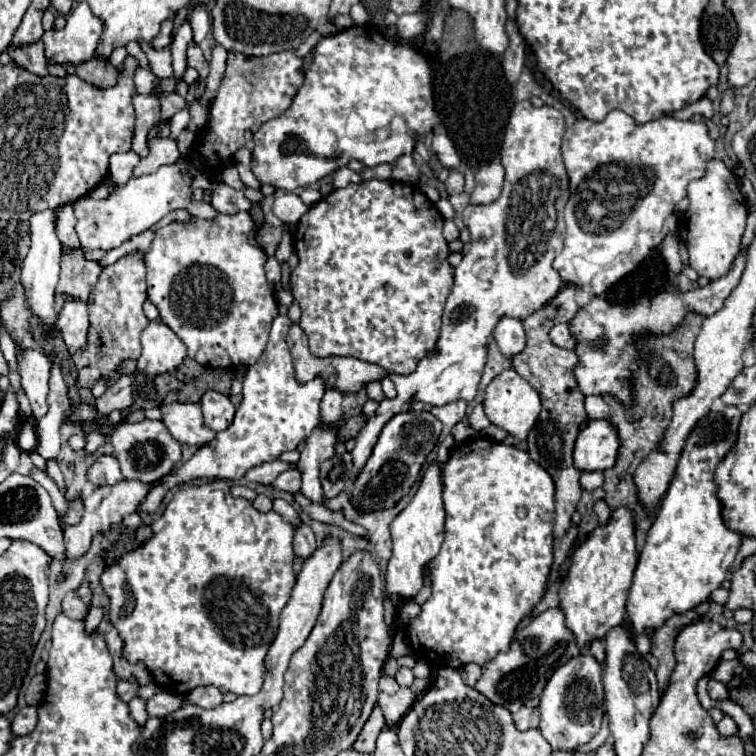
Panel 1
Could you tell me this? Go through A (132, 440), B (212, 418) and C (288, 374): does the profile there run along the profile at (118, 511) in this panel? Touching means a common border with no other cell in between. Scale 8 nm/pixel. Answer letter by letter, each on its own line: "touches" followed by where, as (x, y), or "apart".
A: touches (140, 480)
B: apart
C: touches (146, 495)

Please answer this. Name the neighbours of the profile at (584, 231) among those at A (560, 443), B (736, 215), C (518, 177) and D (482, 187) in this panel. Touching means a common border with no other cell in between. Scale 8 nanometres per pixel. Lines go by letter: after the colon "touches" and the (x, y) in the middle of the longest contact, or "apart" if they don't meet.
A: touches (575, 284)
B: touches (698, 178)
C: touches (564, 209)
D: apart

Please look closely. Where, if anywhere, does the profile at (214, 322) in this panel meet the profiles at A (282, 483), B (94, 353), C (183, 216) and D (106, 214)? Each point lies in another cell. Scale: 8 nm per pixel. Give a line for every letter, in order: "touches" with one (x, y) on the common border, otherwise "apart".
A: apart
B: touches (145, 275)
C: touches (176, 221)
D: touches (207, 219)

